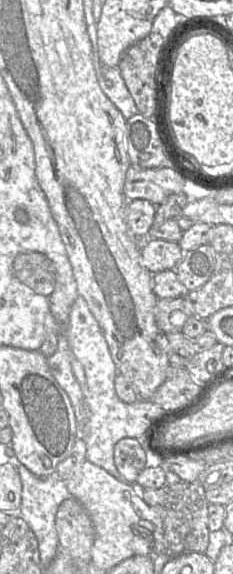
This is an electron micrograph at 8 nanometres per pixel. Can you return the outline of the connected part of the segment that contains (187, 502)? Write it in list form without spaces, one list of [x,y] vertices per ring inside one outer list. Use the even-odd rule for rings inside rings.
[[[196,480],[165,483],[156,489],[144,488],[139,491],[142,499],[161,517],[164,529],[164,551],[169,557],[187,552],[204,553],[209,542],[208,505],[205,489]]]

